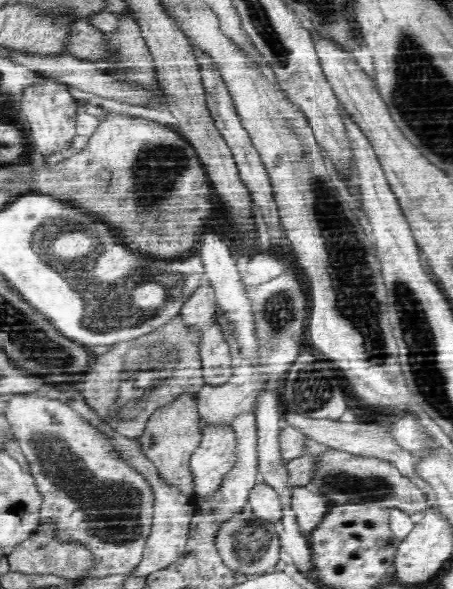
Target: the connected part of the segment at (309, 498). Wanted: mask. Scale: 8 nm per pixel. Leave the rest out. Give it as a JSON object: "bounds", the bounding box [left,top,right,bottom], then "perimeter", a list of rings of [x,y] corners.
{"bounds":[292,486,328,534],"perimeter":[[[307,486],[292,488],[292,510],[302,533],[310,534],[328,513],[328,505],[320,492],[310,493]]]}

